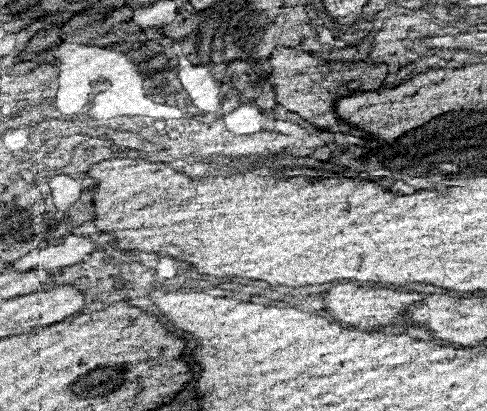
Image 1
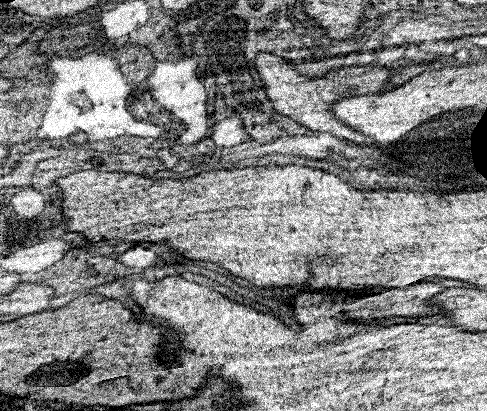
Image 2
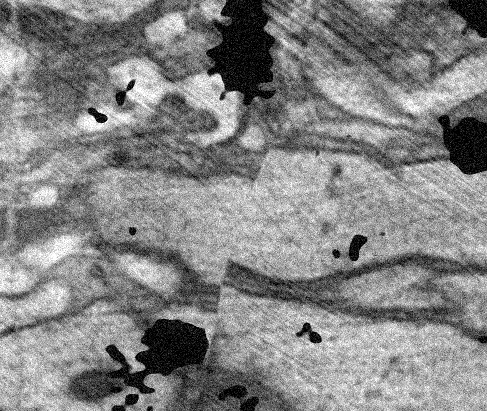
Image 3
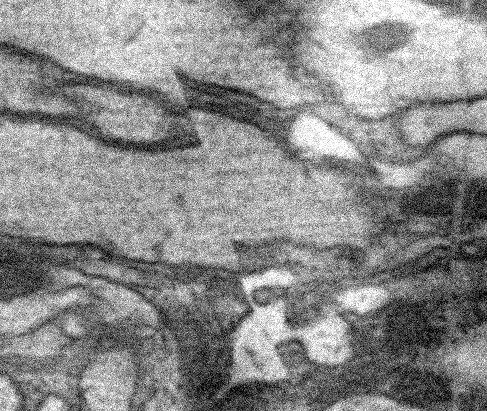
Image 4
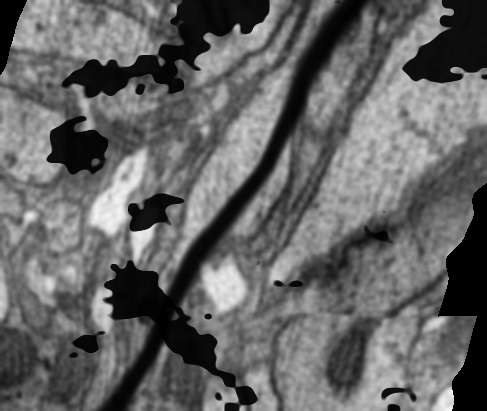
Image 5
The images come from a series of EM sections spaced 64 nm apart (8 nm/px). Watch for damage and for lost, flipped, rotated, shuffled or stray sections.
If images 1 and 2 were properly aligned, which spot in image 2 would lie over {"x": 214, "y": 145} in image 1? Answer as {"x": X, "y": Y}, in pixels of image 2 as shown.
{"x": 205, "y": 159}

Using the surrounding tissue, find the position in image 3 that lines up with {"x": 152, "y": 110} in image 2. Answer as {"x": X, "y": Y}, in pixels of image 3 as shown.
{"x": 187, "y": 109}

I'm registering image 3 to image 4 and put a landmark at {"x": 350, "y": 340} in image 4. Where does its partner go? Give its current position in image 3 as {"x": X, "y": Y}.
{"x": 121, "y": 79}

